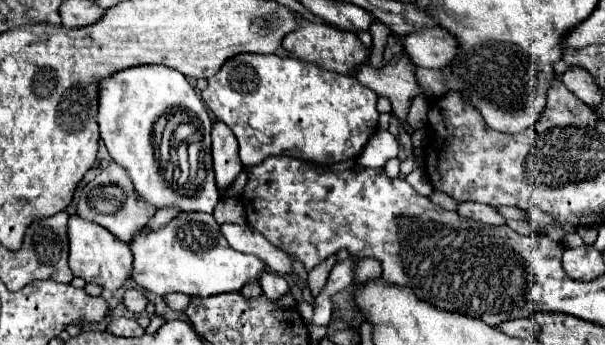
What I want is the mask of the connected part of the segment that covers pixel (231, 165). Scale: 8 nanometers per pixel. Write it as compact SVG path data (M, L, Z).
M223 122L213 124L213 170L217 178L217 186L221 190L229 188L231 182L237 178L237 174L243 170L243 164L239 160L239 150L237 150L237 138L225 126Z

